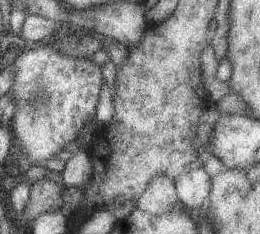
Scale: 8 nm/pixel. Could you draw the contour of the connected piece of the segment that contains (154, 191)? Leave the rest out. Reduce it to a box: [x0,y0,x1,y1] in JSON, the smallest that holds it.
[137,177,178,216]

